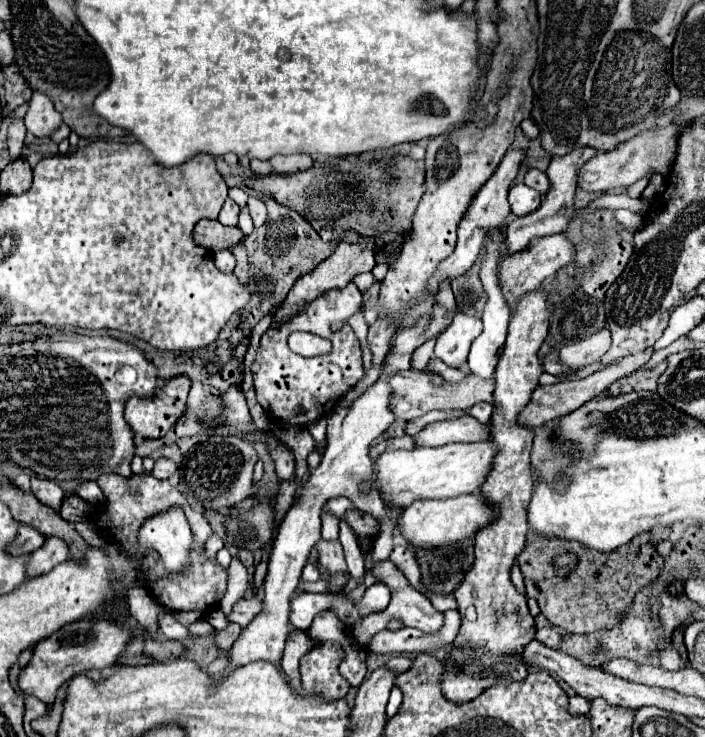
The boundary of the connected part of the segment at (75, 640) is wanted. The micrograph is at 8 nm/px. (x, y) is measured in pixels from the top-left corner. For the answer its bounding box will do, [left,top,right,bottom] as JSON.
[18,618,132,704]

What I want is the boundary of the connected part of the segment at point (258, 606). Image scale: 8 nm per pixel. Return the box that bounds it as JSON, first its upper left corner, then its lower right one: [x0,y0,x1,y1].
[226,598,262,628]

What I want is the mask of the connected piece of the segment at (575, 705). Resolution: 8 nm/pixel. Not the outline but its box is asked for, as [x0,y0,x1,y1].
[568,696,590,716]

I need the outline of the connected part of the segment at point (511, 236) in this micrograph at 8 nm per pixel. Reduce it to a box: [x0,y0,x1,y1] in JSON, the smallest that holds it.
[506,148,596,252]

